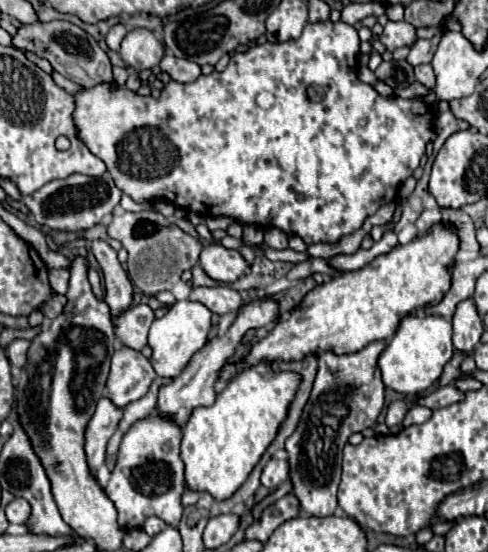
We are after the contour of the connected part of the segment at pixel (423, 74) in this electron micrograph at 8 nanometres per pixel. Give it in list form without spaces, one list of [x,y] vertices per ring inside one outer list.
[[[418,65],[418,67],[414,67],[414,75],[416,75],[416,79],[422,83],[422,85],[426,85],[428,89],[434,89],[434,71],[432,71],[432,65]]]

